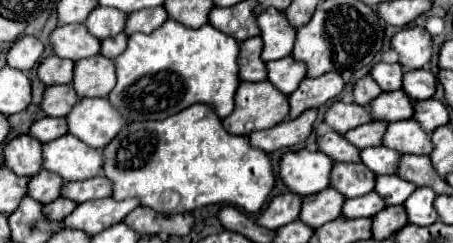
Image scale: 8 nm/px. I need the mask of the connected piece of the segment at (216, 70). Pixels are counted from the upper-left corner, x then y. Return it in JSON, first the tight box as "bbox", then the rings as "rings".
{"bbox":[106,18,238,122],"rings":[[[168,18],[152,34],[134,34],[128,38],[126,52],[114,58],[116,86],[106,96],[110,104],[128,122],[164,120],[192,104],[210,106],[220,118],[234,110],[238,80],[238,42],[210,24],[188,28]]]}

